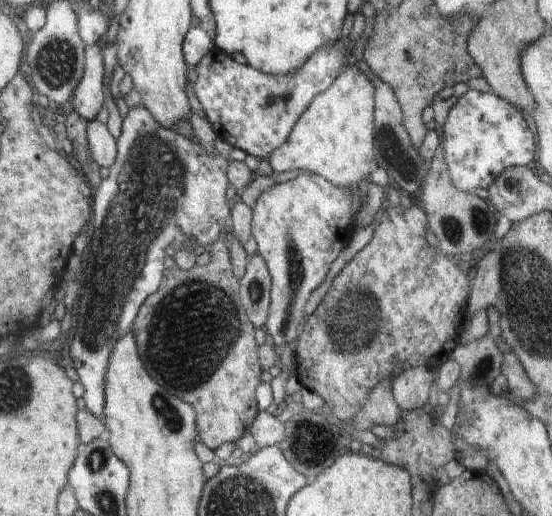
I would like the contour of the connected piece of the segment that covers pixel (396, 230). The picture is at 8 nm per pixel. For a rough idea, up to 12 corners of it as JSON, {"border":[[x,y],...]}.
{"border":[[415,202],[383,210],[296,340],[351,422],[459,343],[469,282]]}

